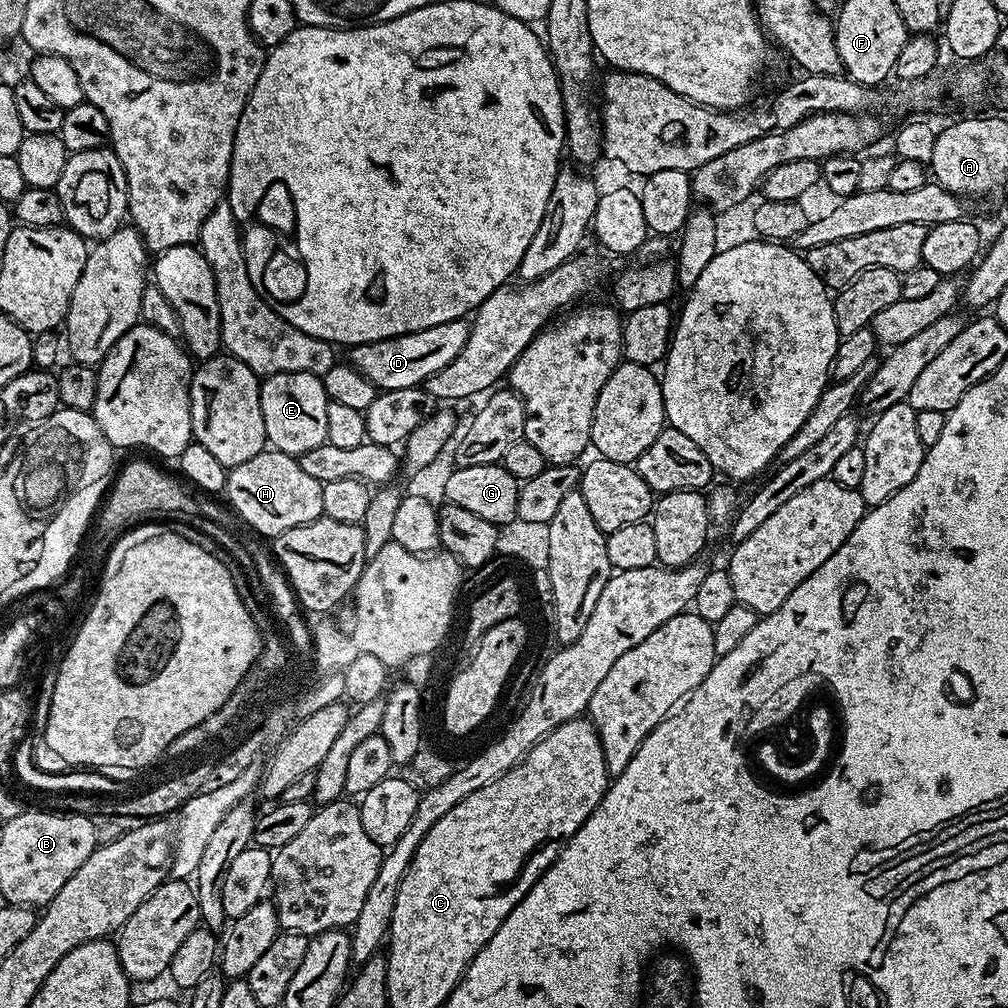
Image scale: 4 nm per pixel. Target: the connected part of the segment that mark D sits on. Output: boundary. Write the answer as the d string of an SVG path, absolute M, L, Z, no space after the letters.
M467 319L451 320L438 326L430 326L426 330L411 332L405 336L391 336L385 340L375 340L365 344L351 345L350 363L357 368L377 389L389 392L403 388L415 388L423 385L430 374L438 374L442 366L450 366L454 358L466 346L466 338L470 324Z

